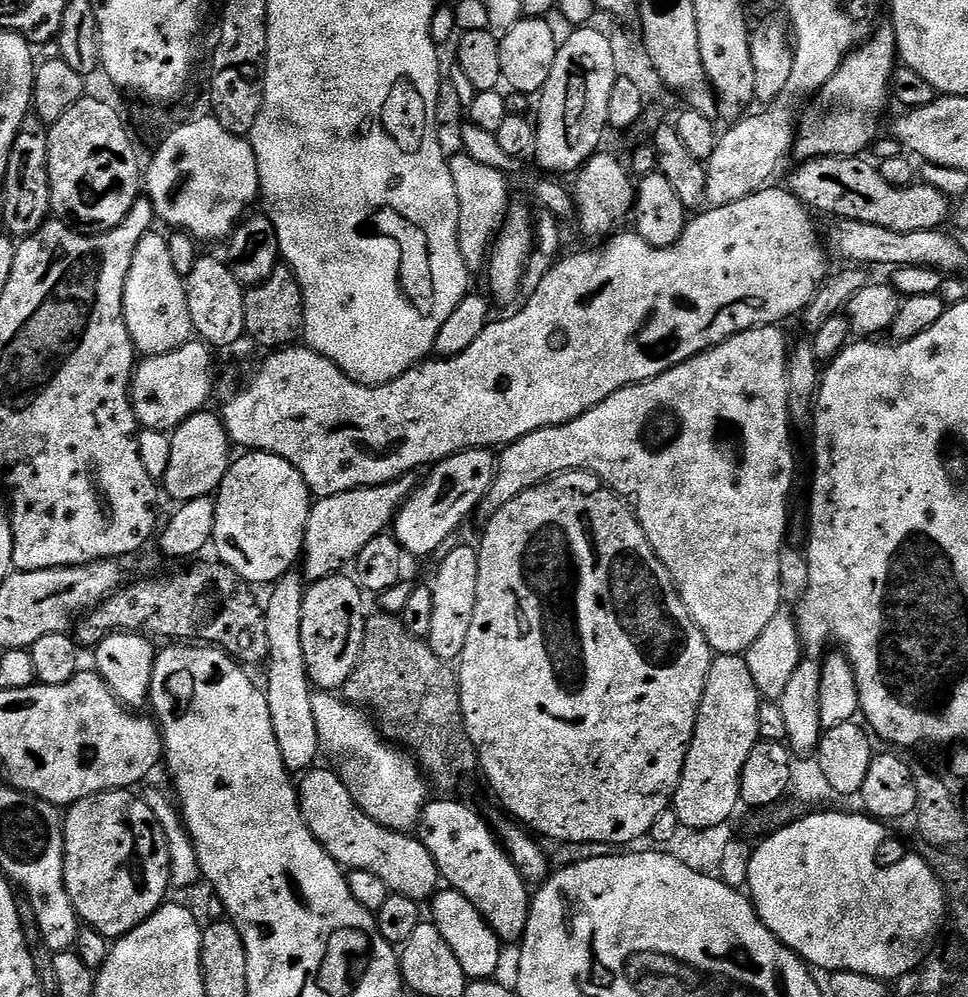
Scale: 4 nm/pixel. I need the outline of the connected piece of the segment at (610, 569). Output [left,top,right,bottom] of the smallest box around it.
[458,472,714,843]

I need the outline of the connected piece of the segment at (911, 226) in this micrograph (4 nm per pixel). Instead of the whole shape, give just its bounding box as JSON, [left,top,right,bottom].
[787,156,950,232]

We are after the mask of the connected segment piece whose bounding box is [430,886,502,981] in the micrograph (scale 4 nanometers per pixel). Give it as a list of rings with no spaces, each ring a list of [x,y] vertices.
[[[448,886],[443,890],[437,891],[436,895],[431,897],[432,904],[431,923],[436,925],[436,929],[446,938],[446,946],[454,950],[462,970],[468,975],[469,981],[487,980],[495,977],[496,971],[500,968],[500,947],[502,941],[496,935],[496,931],[484,921],[484,915],[455,888]]]

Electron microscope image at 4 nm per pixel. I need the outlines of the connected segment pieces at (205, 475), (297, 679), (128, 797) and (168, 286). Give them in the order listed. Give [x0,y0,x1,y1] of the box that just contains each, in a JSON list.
[[162,410,230,502],[263,571,322,774],[64,791,174,938],[124,234,194,357]]

